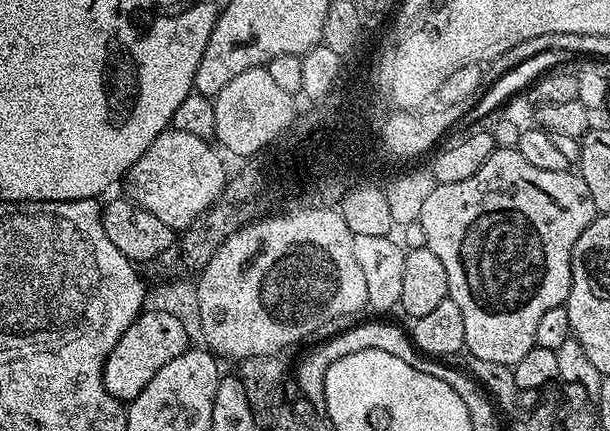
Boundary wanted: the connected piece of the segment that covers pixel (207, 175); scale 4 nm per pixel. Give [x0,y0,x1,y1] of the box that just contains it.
[123,128,229,230]

